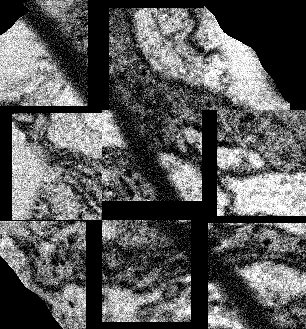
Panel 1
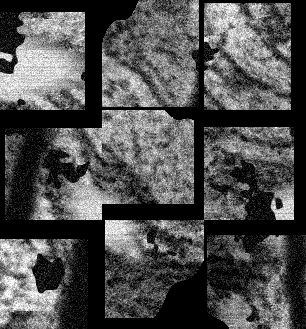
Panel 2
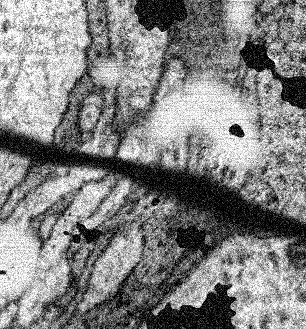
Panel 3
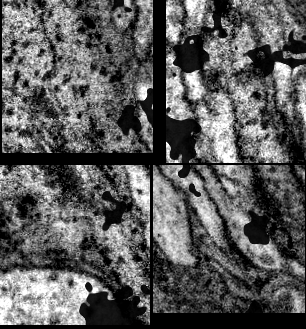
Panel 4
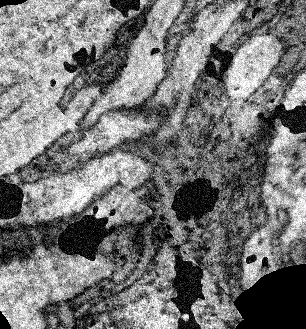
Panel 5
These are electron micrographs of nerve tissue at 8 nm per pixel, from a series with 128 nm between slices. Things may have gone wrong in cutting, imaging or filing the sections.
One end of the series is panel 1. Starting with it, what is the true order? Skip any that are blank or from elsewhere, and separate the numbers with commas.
1, 5, 3, 2, 4

